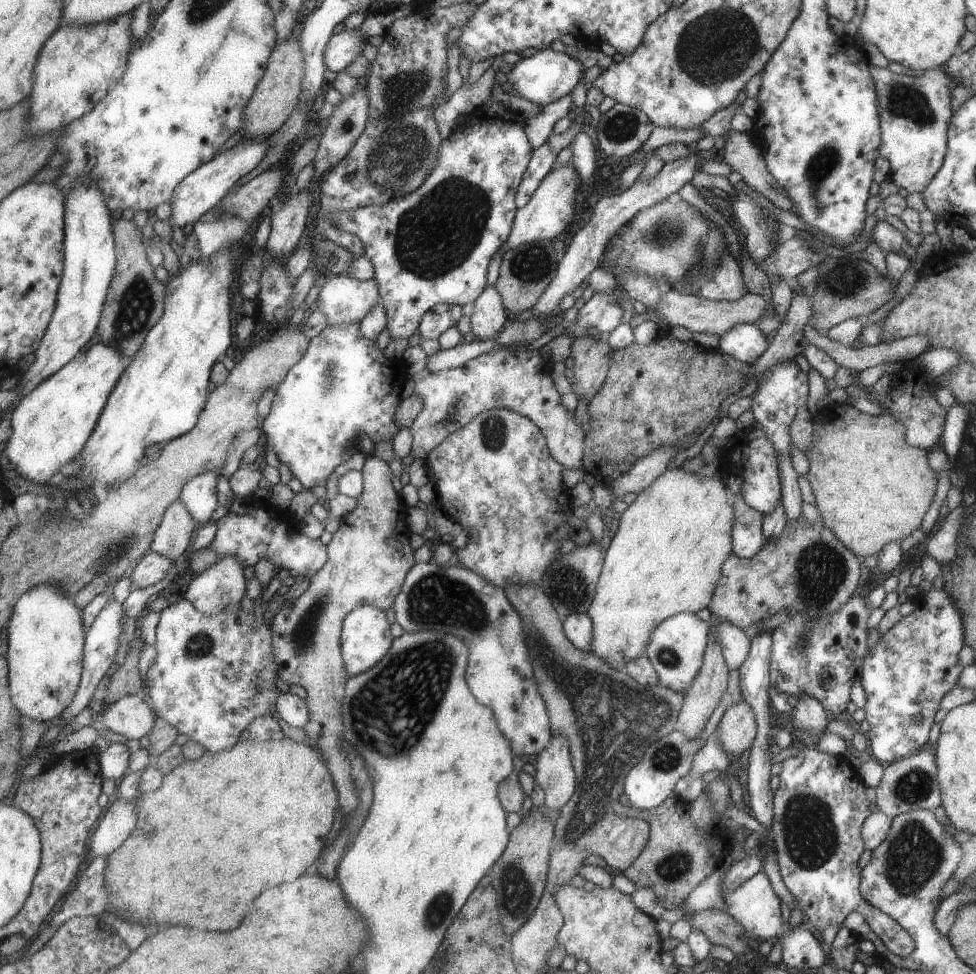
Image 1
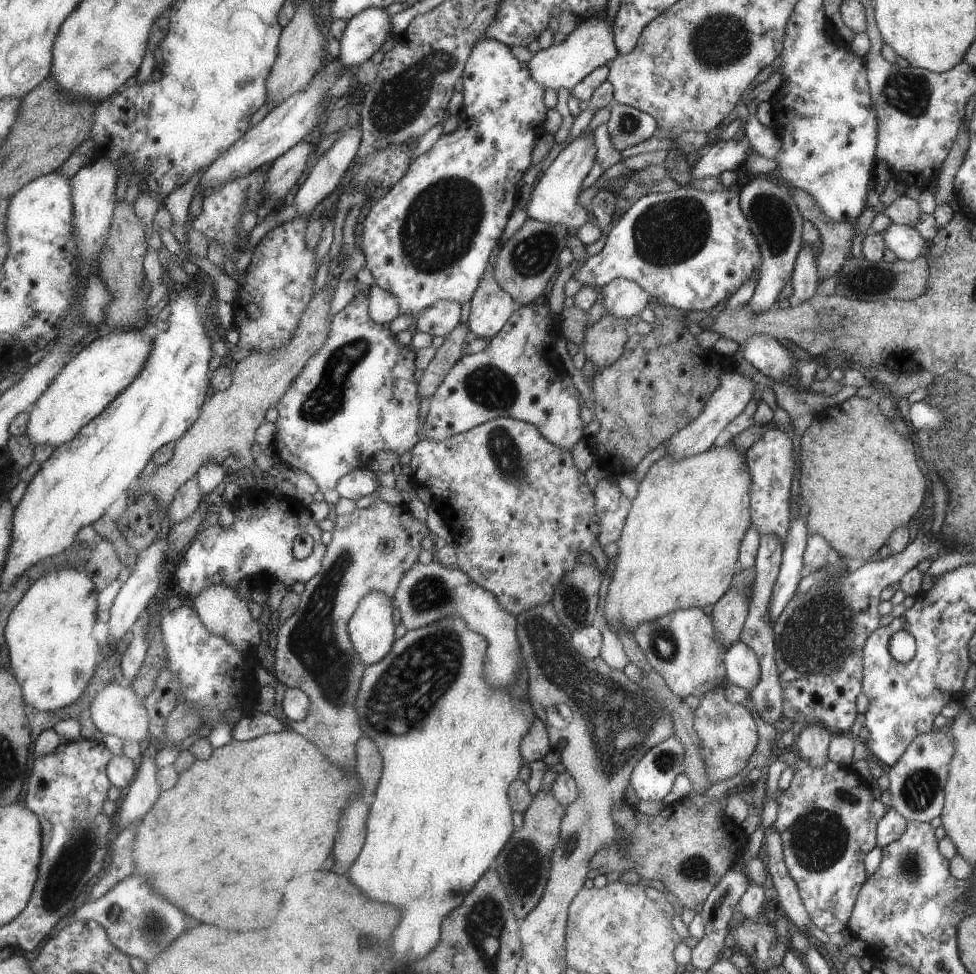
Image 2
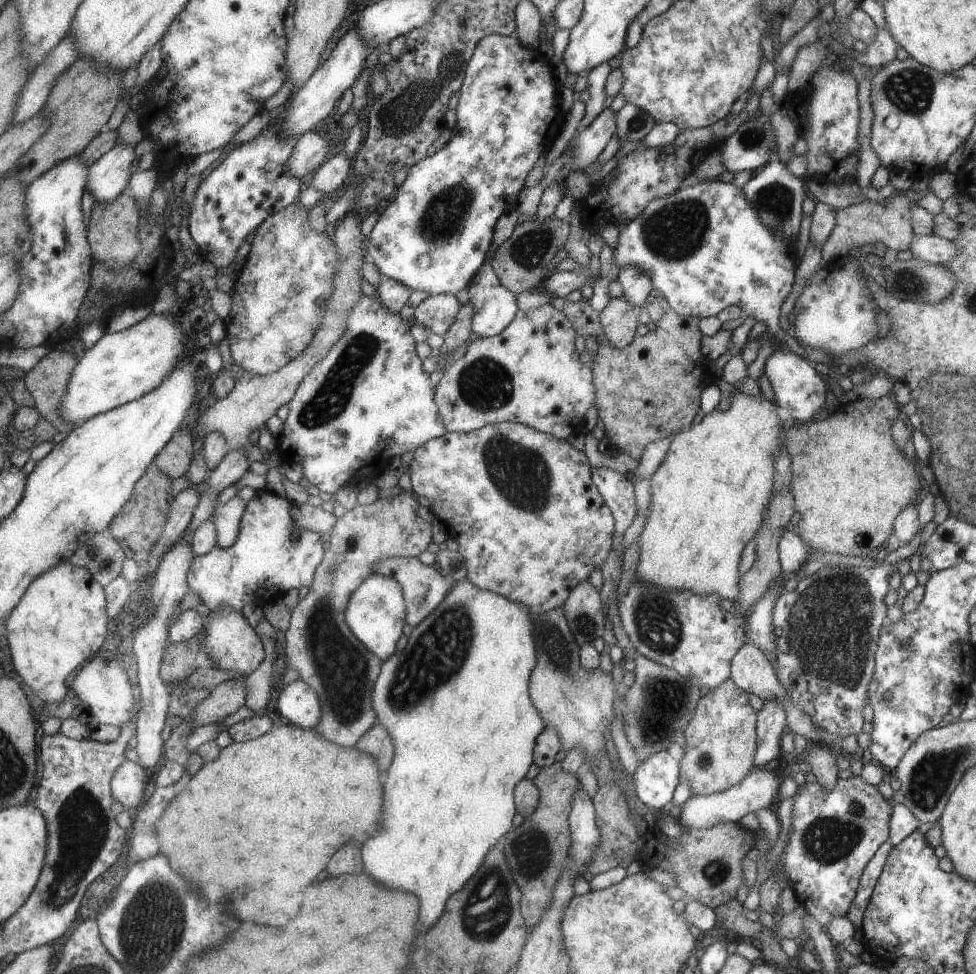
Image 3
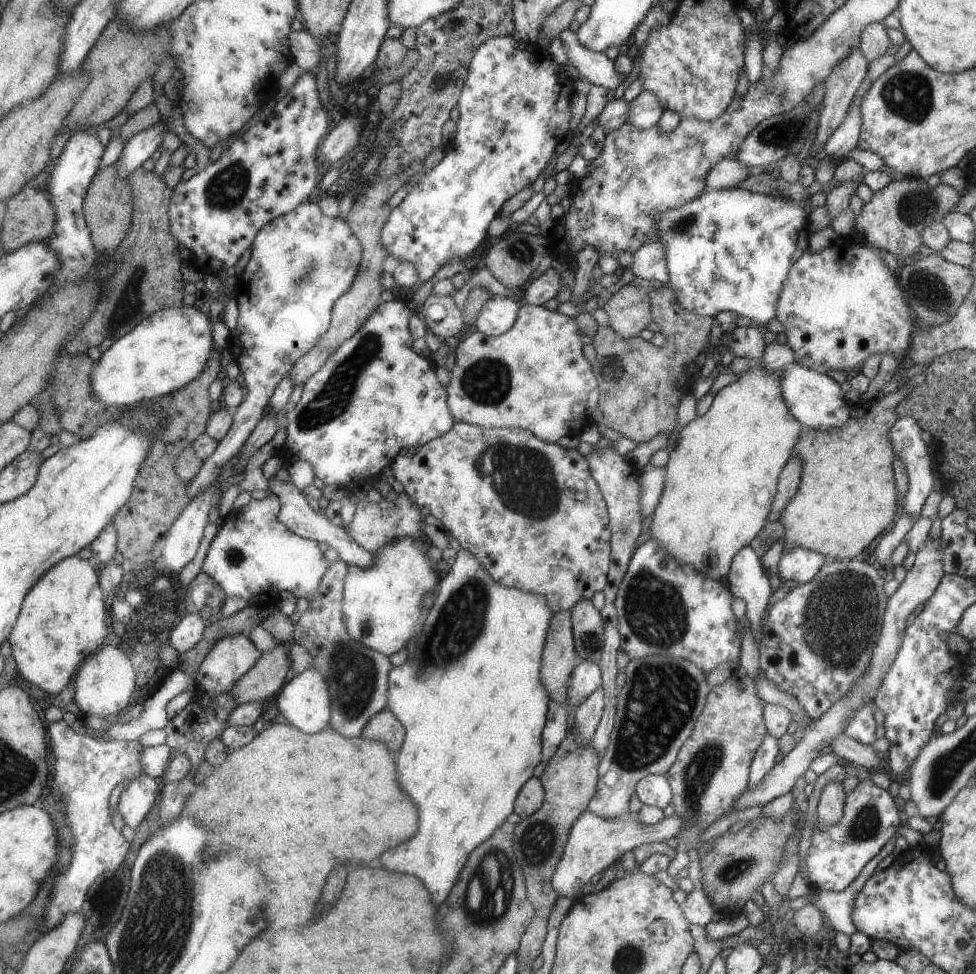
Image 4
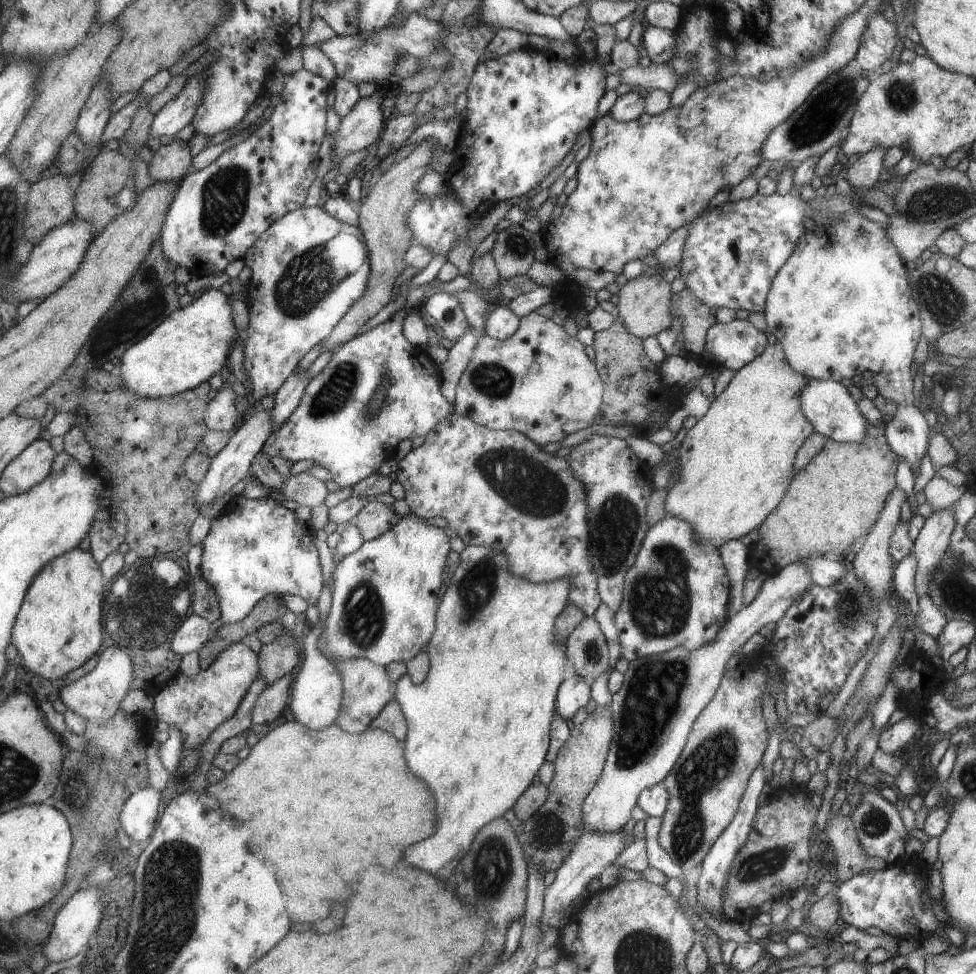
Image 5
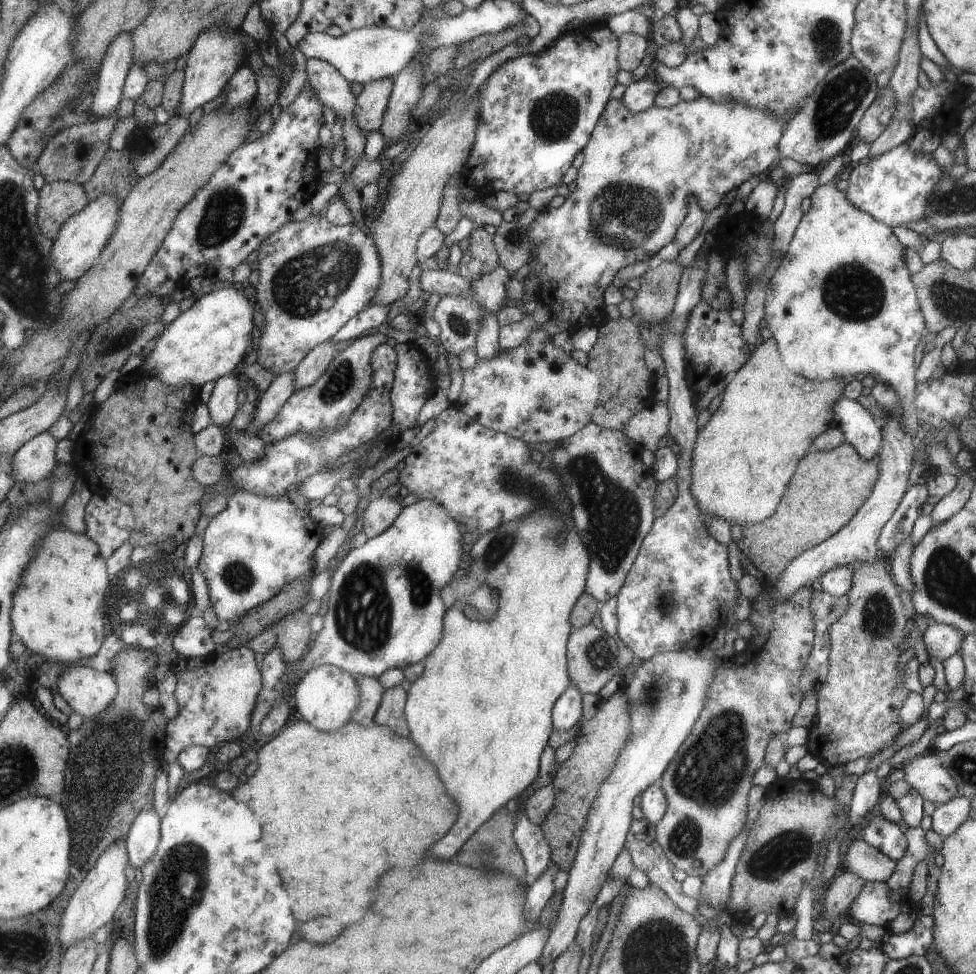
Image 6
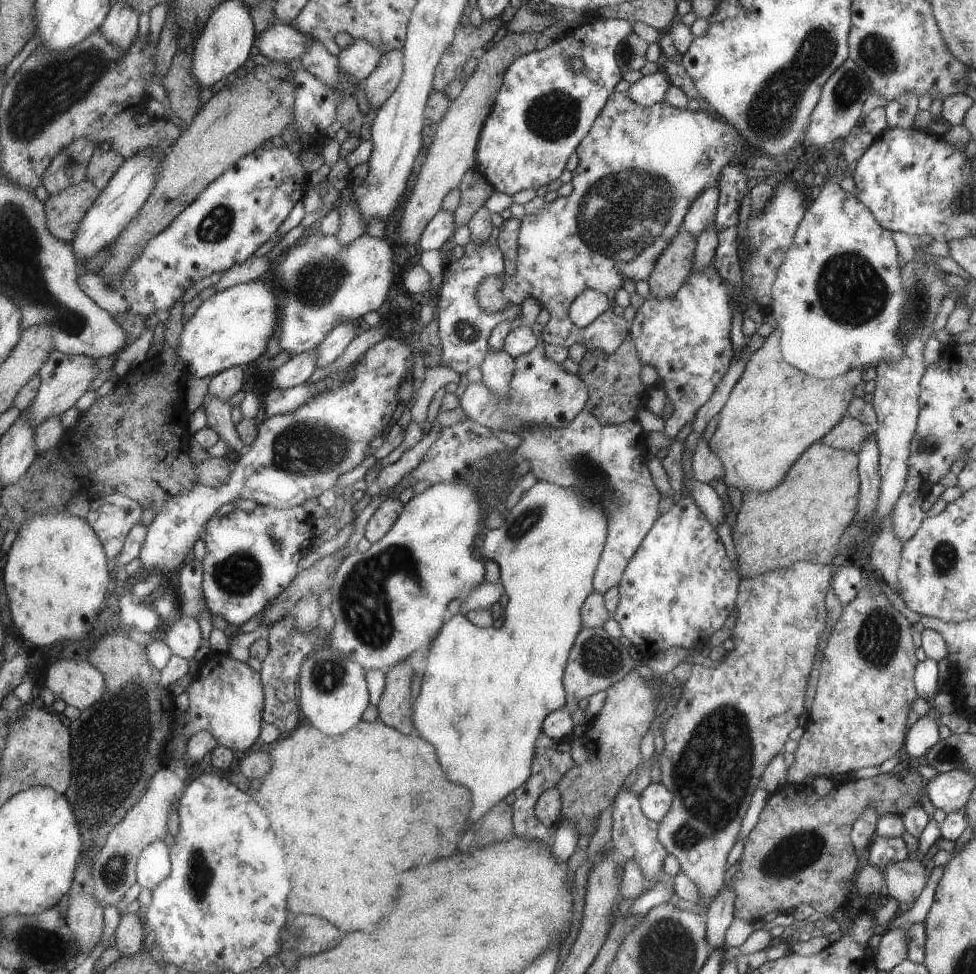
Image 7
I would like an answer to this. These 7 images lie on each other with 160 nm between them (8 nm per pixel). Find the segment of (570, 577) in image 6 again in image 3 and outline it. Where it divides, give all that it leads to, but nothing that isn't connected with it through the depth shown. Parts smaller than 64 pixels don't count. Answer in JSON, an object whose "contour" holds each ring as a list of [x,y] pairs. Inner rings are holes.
{"contour":[[[463,577],[454,581],[452,588],[445,593],[443,600],[417,626],[407,631],[408,640],[403,650],[393,653],[383,660],[380,674],[376,678],[372,690],[372,702],[377,714],[377,722],[390,732],[394,746],[394,757],[382,778],[384,804],[380,813],[380,832],[371,837],[365,846],[361,846],[361,856],[365,870],[385,884],[393,886],[395,890],[409,890],[421,898],[421,930],[423,932],[439,918],[443,912],[445,900],[449,894],[457,892],[469,876],[479,868],[489,847],[497,842],[497,838],[504,836],[511,828],[511,818],[515,812],[513,806],[513,786],[524,779],[529,765],[532,763],[532,750],[537,736],[543,728],[543,718],[534,706],[529,696],[528,682],[531,680],[533,668],[536,666],[537,650],[533,636],[533,618],[530,610],[523,604],[510,601],[505,595],[494,593],[474,585]]]}

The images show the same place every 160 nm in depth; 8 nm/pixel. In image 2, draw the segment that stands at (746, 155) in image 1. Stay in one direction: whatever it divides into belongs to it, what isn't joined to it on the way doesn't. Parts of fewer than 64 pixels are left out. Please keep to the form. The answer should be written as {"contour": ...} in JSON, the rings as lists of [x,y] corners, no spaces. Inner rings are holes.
{"contour":[[[789,187],[801,216],[815,225],[820,234],[820,250],[816,256],[818,280],[823,280],[838,272],[846,259],[851,256],[849,248],[855,234],[855,222],[832,221],[816,206],[815,199],[807,192]]]}

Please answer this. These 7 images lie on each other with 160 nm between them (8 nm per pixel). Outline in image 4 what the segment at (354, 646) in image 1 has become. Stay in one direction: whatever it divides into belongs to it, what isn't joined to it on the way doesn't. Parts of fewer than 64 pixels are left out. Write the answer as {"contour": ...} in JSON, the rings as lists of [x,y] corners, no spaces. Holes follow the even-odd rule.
{"contour":[[[399,537],[371,553],[373,558],[367,567],[348,565],[348,572],[344,578],[342,614],[345,628],[353,640],[386,657],[405,649],[411,634],[415,632],[413,626],[421,616],[421,598],[424,598],[427,592],[431,592],[437,584],[437,574],[433,572],[431,560],[425,554],[427,548],[429,546],[421,537]]]}

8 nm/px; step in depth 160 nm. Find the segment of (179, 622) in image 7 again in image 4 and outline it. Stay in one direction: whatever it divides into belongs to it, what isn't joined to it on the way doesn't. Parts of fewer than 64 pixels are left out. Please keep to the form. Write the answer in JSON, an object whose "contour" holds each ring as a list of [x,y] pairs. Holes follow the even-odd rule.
{"contour":[[[184,613],[172,630],[169,644],[179,654],[186,653],[204,637],[207,628],[207,622],[200,614]]]}

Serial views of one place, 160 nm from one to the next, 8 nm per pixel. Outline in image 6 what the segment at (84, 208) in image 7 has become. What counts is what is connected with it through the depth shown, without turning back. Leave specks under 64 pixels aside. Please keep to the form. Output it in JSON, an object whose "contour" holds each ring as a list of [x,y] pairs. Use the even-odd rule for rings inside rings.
{"contour":[[[47,181],[39,192],[37,222],[41,232],[53,241],[60,236],[60,230],[69,218],[90,203],[84,184],[73,181]]]}

